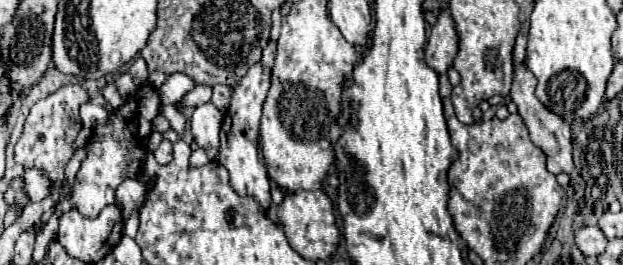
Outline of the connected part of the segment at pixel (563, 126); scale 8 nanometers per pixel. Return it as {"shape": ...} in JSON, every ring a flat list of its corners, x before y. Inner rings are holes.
{"shape":[[526,62,514,64,514,82,512,82,512,90,510,90,510,98,512,102,518,106,518,114,524,118,524,124,530,132,532,142,544,150,548,162,548,170,552,174,570,174,574,170,572,164,572,132,570,132,570,124,564,118,558,118,558,114,546,110,546,106,542,106,542,102,538,102,538,98,534,96,534,88,536,88,536,78,534,74,528,72,528,68,524,66]]}

